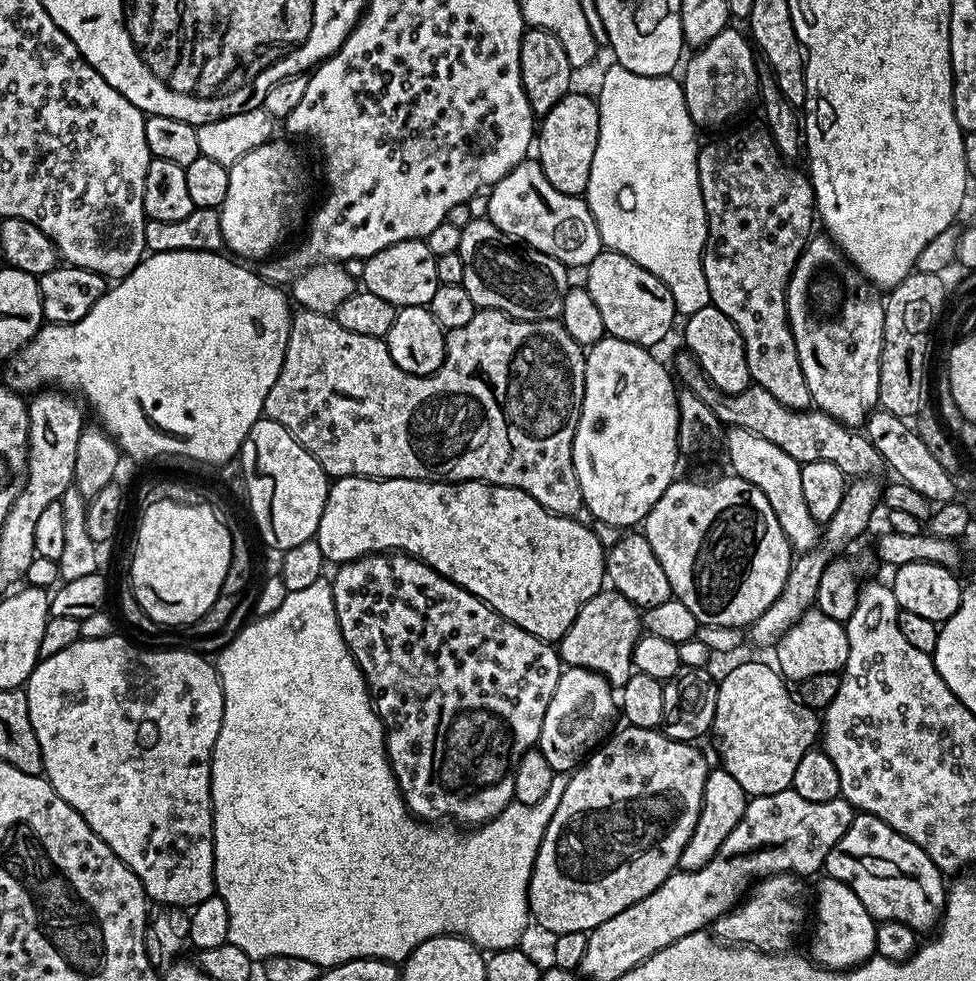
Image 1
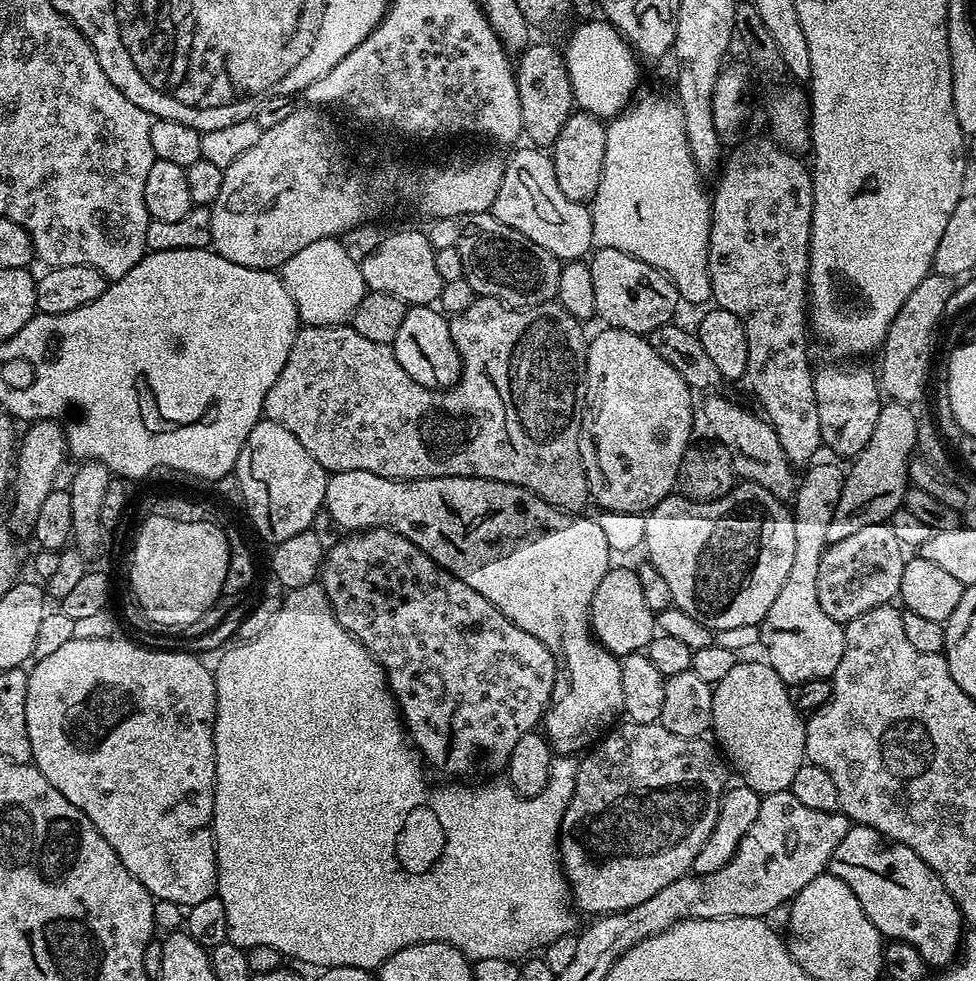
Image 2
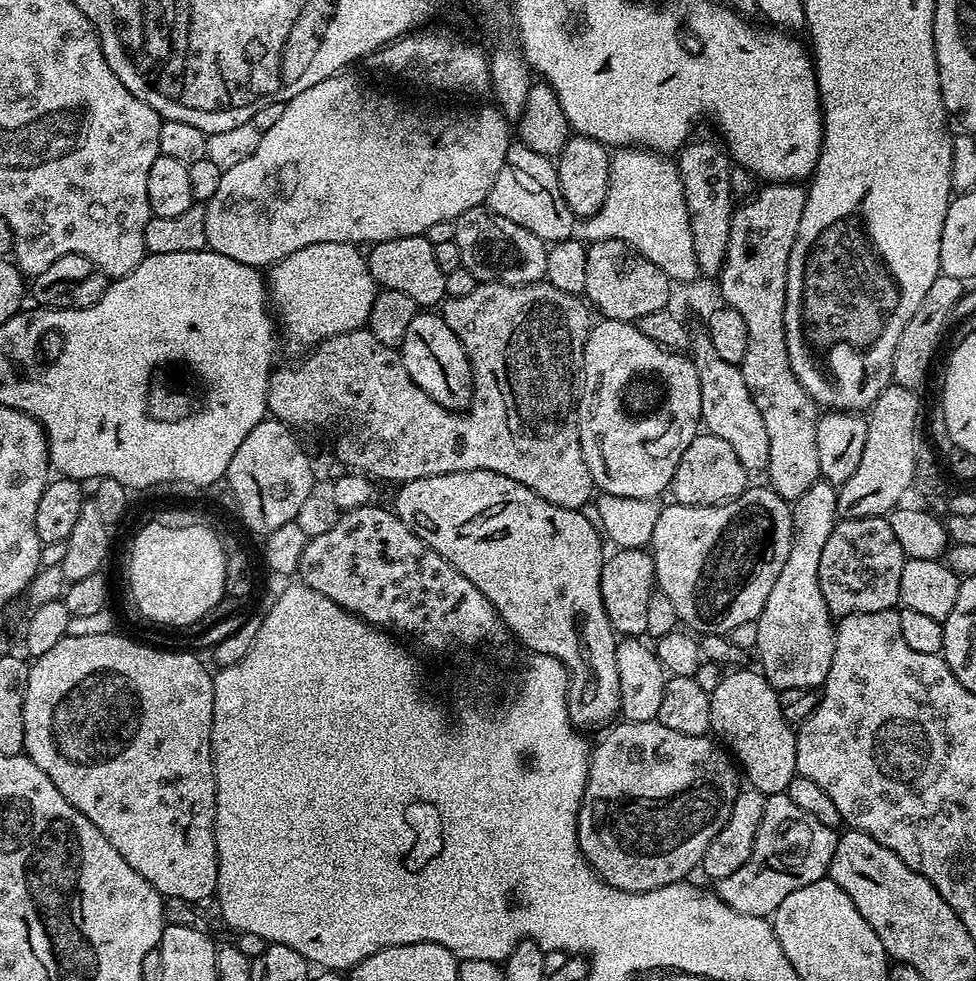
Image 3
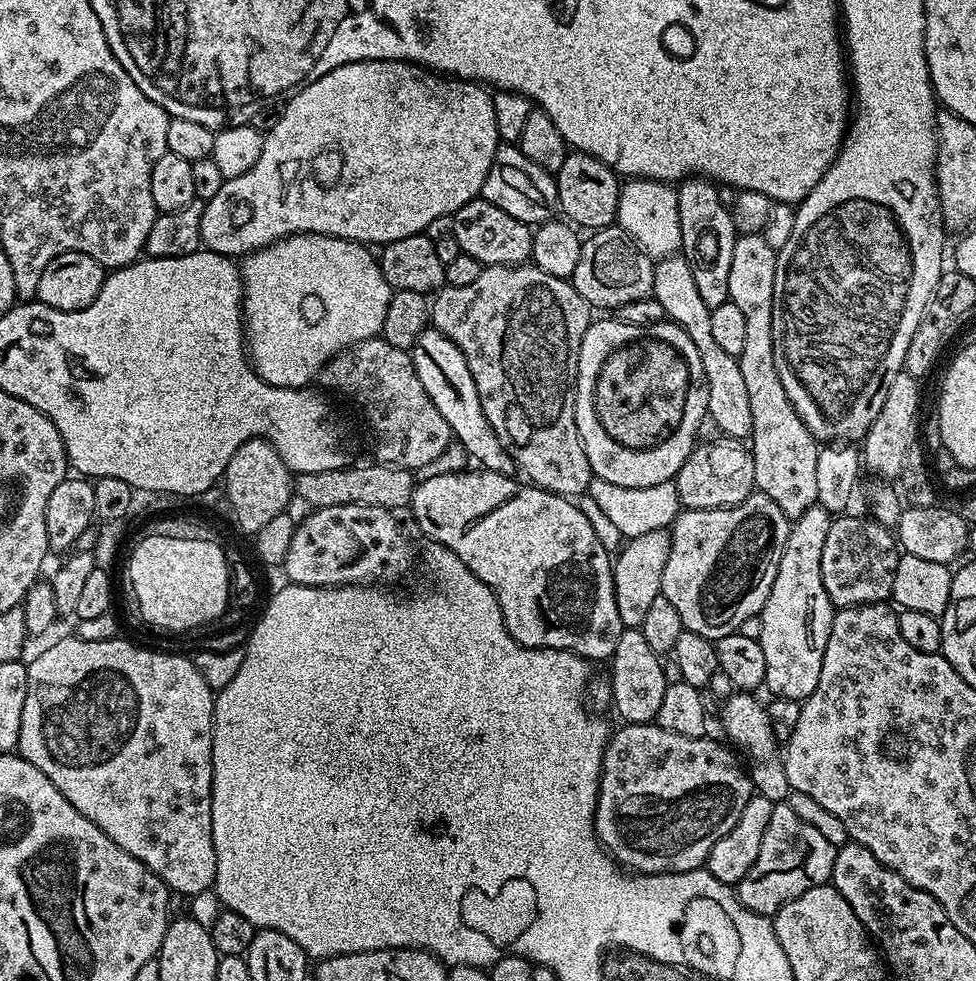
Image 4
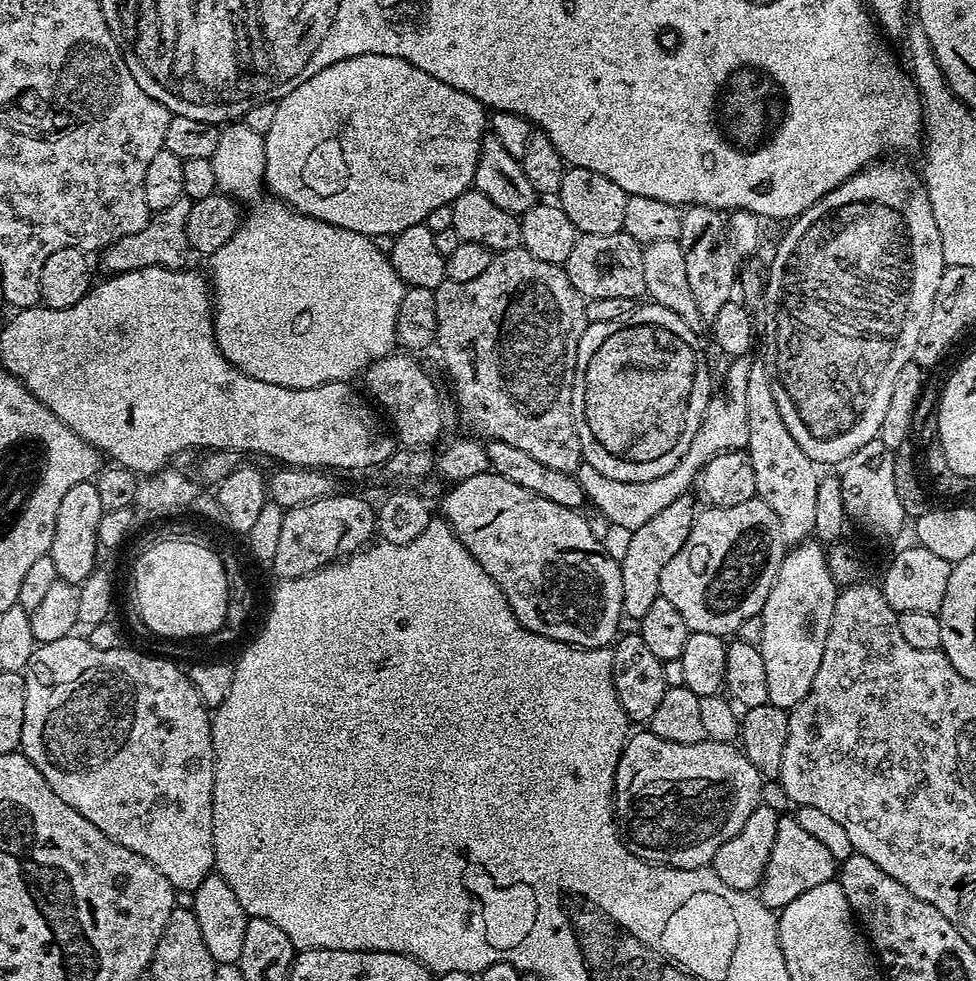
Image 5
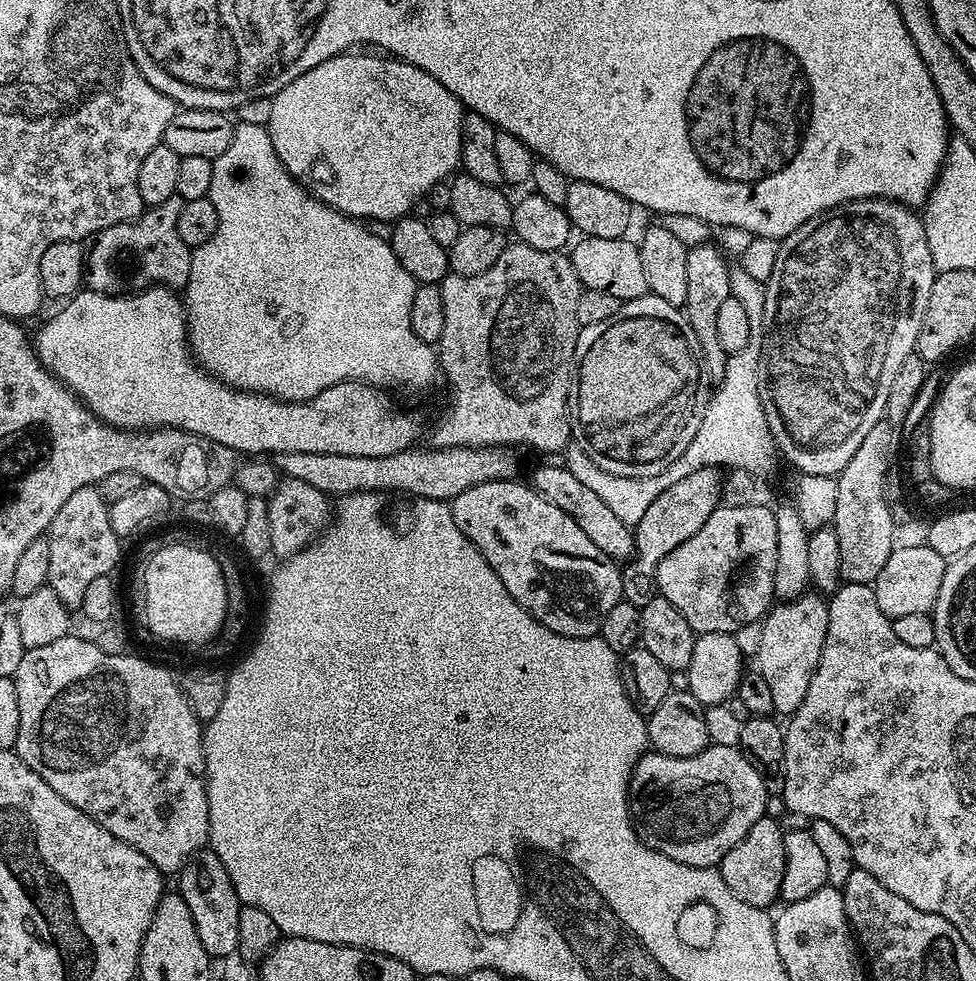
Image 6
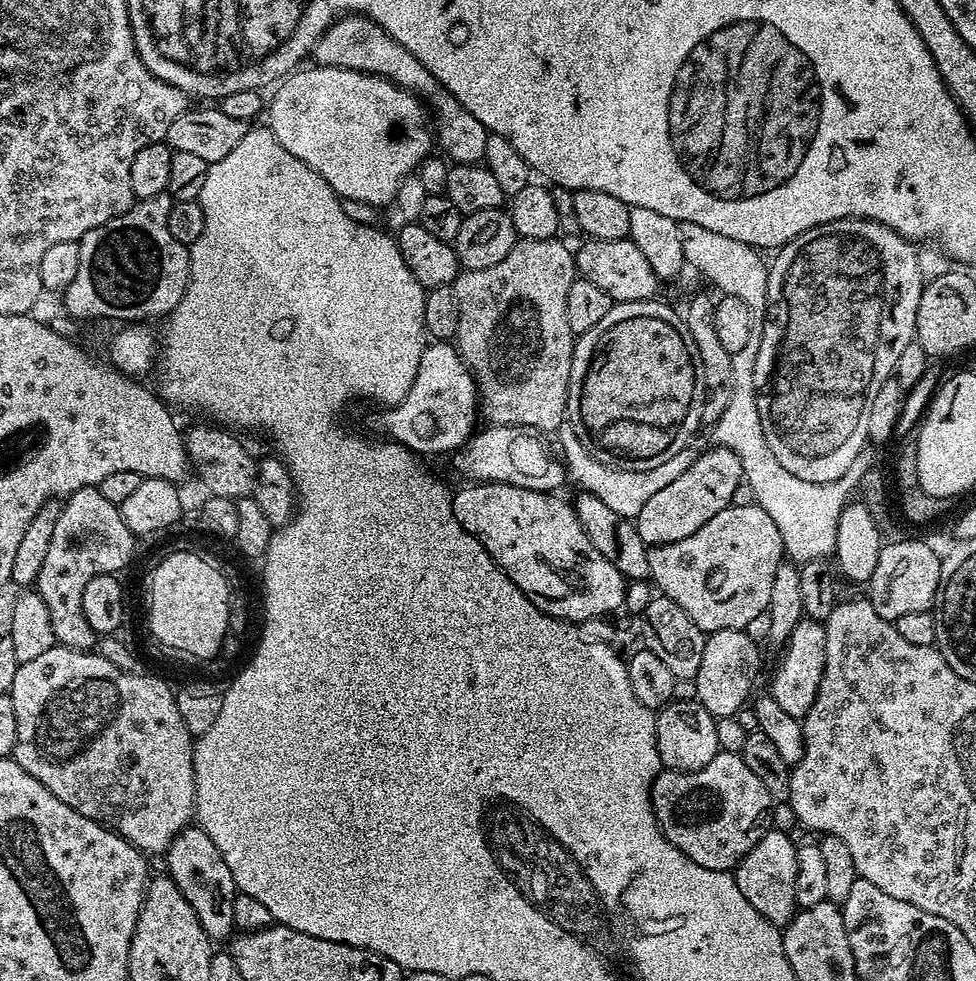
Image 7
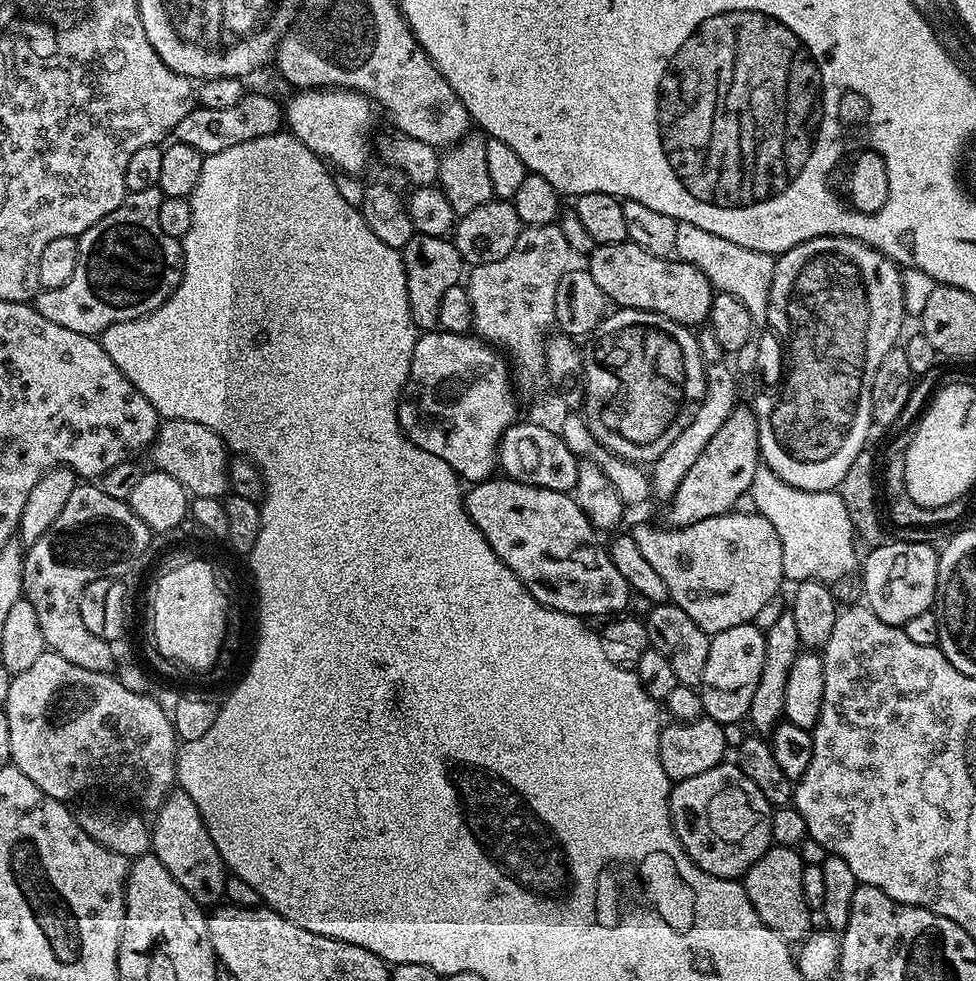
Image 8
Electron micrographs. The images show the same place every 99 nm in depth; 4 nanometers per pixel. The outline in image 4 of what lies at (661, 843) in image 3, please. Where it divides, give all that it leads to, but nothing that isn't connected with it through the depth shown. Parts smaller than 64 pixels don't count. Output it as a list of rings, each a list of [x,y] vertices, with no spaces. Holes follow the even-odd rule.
[[[655,722],[651,724],[624,724],[613,731],[604,747],[604,768],[600,772],[600,793],[596,799],[596,838],[600,847],[616,861],[617,865],[636,874],[654,872],[689,872],[695,868],[705,867],[710,850],[718,838],[722,838],[738,822],[738,814],[742,814],[746,802],[754,794],[749,773],[732,757],[731,747],[723,748],[716,740],[709,738],[686,738],[682,734],[674,734],[670,730],[662,730]]]

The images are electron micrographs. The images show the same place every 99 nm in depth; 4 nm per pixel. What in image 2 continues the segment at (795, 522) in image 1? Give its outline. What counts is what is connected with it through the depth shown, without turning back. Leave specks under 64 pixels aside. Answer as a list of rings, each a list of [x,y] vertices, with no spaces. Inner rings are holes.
[[[712,394],[704,404],[704,420],[713,432],[715,439],[728,448],[732,455],[733,470],[741,481],[757,484],[770,494],[774,494],[782,502],[793,499],[798,487],[797,477],[792,477],[793,465],[782,450],[782,442],[778,442],[776,429],[768,423],[763,415],[751,412],[740,404],[735,404],[728,396]]]

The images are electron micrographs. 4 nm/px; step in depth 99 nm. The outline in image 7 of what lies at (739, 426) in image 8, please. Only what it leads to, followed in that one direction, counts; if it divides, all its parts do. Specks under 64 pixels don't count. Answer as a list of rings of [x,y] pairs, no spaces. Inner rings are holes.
[[[712,446],[709,452],[701,451],[690,470],[678,474],[670,486],[658,490],[658,494],[652,495],[646,506],[638,510],[634,523],[638,534],[642,534],[642,542],[655,546],[690,538],[690,534],[694,534],[694,530],[702,530],[714,514],[722,514],[722,510],[729,508],[734,492],[742,483],[745,483],[742,462],[734,450]]]

